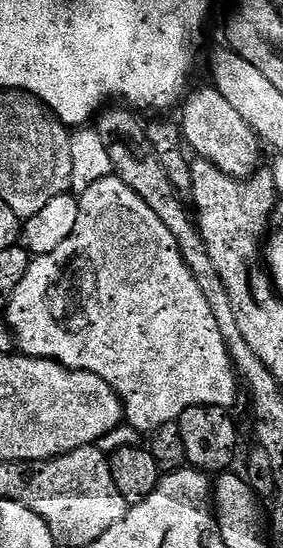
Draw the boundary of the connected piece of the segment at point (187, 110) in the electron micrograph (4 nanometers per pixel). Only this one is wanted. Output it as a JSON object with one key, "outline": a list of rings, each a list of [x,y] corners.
{"outline":[[[206,83],[202,89],[194,88],[191,96],[180,106],[179,128],[184,144],[197,152],[196,156],[210,161],[219,171],[238,179],[248,179],[262,168],[261,149],[263,142],[257,132],[223,99],[223,95],[212,84]]]}

